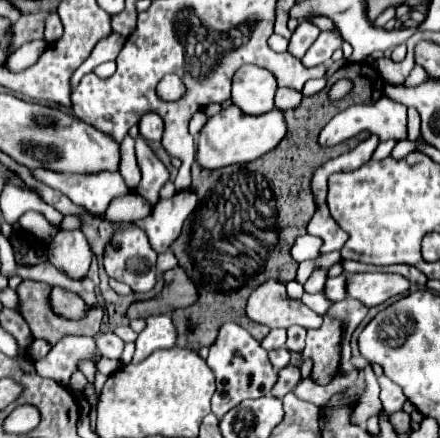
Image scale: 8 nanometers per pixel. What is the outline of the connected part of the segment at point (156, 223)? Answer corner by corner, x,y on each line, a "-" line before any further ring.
191,189
179,191
171,199
161,199
159,203
155,203
151,207
151,213
145,219
135,221
135,225
147,233
151,247
161,253
167,251
167,247
179,237
181,225
195,209
195,205
197,195

